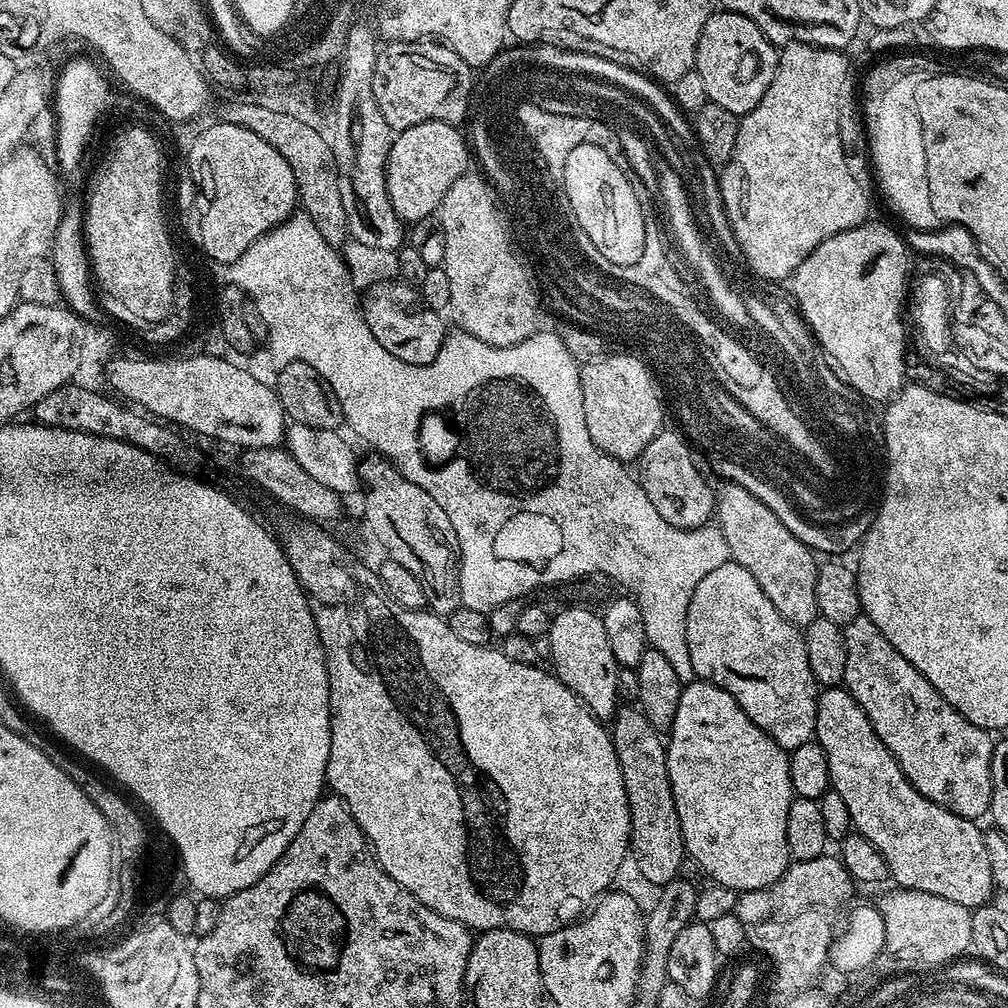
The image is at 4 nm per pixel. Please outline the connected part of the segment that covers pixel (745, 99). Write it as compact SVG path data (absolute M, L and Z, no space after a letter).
M717 10L706 26L702 26L694 70L702 74L702 86L706 86L709 101L741 117L762 102L762 94L766 94L776 73L777 59L777 45L767 40L760 27L750 22L750 18Z

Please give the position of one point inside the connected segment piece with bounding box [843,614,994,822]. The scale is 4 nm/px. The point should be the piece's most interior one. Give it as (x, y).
(949, 760)

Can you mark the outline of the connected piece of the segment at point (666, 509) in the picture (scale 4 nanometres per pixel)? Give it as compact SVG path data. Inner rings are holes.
M661 430L642 450L638 461L638 479L650 502L654 502L654 510L658 510L658 514L662 514L662 518L666 518L670 526L705 527L713 519L716 510L714 488L712 492L707 478L700 473L700 468L692 457L693 449L689 441L679 431L668 431Z

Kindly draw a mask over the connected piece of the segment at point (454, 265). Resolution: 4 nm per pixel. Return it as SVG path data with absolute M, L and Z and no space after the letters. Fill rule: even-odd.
M469 170L458 177L454 186L446 190L446 198L442 198L438 209L442 234L446 234L446 258L442 267L446 272L447 281L450 282L450 315L456 319L455 327L459 331L478 338L478 342L505 348L530 338L541 327L541 301L525 261L516 257L517 249L512 249L504 236L505 221L502 219L498 197L491 183L479 171L475 171Z

